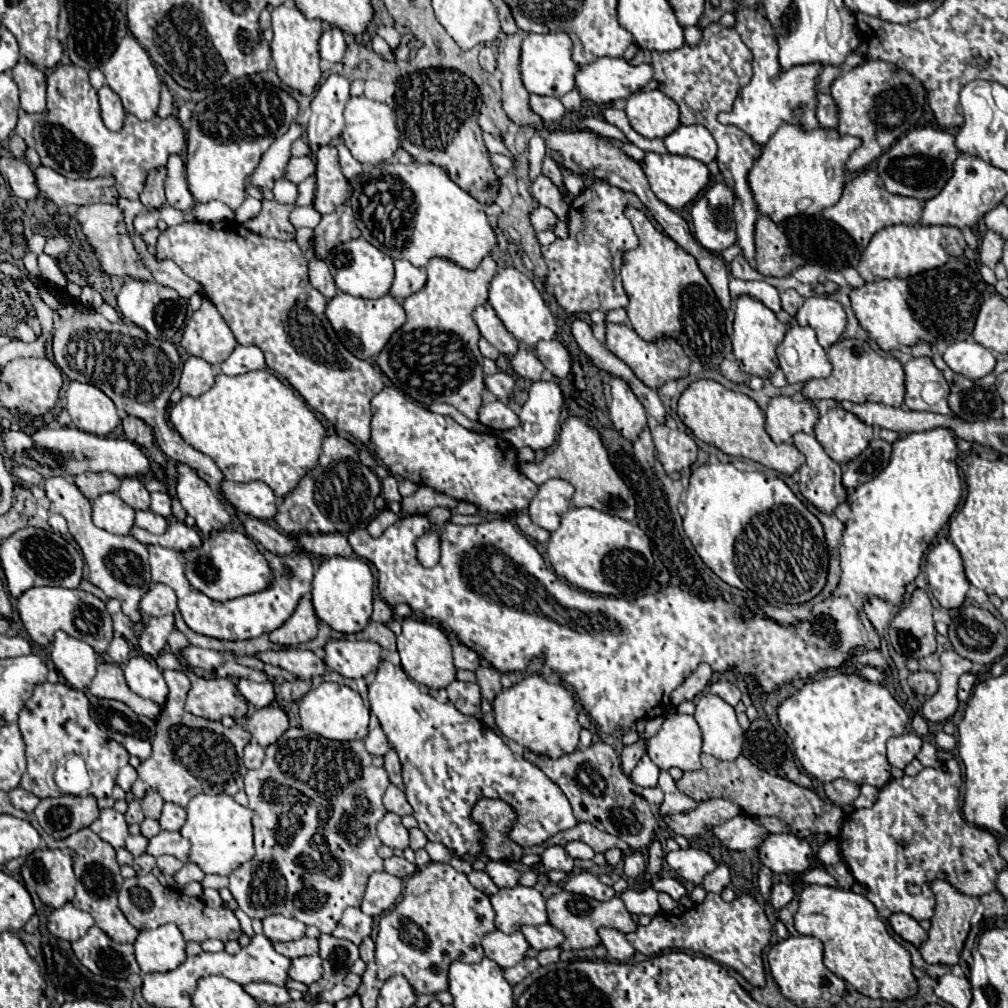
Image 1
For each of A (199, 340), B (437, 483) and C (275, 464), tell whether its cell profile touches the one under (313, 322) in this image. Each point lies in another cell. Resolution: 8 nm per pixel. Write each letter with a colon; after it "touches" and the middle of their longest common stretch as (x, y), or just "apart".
A: touches (224, 319)
B: touches (371, 413)
C: touches (305, 402)

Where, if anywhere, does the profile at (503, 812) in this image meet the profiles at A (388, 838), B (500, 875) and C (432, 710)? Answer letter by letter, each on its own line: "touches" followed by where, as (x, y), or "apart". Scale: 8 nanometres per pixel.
A: apart
B: touches (496, 860)
C: touches (509, 828)

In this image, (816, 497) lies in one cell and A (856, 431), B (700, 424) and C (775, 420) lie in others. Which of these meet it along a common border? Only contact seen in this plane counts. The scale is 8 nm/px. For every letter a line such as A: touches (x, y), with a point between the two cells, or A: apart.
A: touches (825, 450)
B: touches (802, 454)
C: touches (800, 431)

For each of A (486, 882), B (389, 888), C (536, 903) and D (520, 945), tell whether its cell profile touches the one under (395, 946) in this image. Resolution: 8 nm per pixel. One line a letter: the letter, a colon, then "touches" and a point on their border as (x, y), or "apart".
A: touches (476, 887)
B: touches (397, 900)
C: touches (494, 912)
D: touches (481, 940)

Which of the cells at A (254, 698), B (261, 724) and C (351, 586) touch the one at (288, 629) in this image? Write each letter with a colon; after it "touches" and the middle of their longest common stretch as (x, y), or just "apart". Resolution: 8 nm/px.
A: apart
B: apart
C: touches (313, 608)

